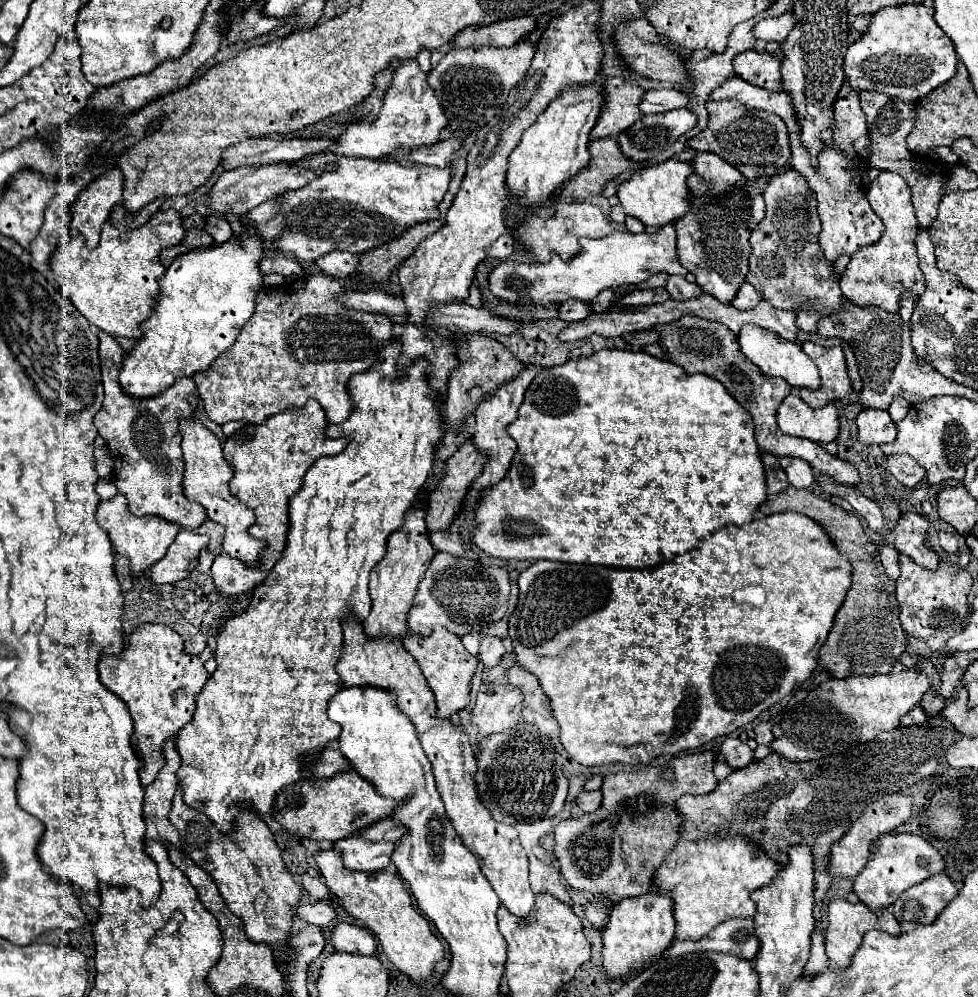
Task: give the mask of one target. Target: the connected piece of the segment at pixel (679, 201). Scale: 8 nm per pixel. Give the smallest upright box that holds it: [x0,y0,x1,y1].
[617,159,693,225]

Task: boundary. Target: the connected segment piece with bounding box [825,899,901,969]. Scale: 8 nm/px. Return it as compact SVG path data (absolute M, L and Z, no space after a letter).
M833 899L829 903L827 915L829 915L829 925L827 925L827 933L825 933L825 949L827 949L827 957L829 957L833 969L847 969L851 965L851 959L853 959L855 951L859 949L859 945L863 941L863 935L867 931L881 929L881 931L887 931L891 935L899 935L901 933L899 923L891 915L891 911L879 909L877 913L873 913L863 903L851 903L847 899Z

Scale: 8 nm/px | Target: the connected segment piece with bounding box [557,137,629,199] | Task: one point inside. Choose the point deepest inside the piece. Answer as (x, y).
(606, 162)

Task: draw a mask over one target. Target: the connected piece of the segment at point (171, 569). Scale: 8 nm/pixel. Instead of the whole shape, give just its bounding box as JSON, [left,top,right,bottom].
[151,531,205,583]

